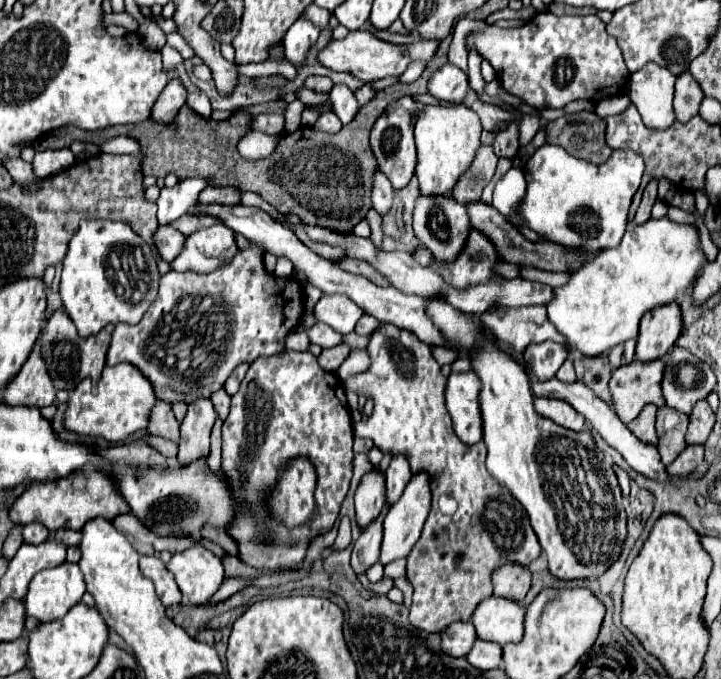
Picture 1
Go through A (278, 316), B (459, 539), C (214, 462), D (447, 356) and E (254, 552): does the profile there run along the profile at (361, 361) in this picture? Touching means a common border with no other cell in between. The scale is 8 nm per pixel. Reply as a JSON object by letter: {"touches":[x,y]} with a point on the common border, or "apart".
{"A":"apart","B":{"touches":[362,372]},"C":"apart","D":"apart","E":{"touches":[338,378]}}

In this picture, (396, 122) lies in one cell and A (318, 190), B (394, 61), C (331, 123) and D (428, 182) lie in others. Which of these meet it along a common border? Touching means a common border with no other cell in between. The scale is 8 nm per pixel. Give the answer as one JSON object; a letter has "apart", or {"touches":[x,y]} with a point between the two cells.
{"A":{"touches":[374,124]},"B":"apart","C":"apart","D":{"touches":[415,141]}}

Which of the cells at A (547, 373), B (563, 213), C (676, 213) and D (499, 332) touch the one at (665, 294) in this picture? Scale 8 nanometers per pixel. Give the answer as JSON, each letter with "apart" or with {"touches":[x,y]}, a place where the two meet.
{"A":{"touches":[565,349]},"B":{"touches":[617,245]},"C":{"touches":[683,223]},"D":{"touches":[552,323]}}

